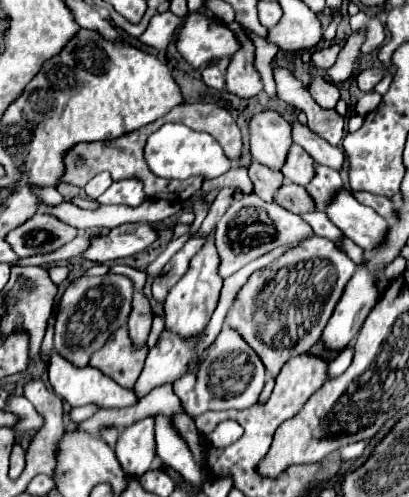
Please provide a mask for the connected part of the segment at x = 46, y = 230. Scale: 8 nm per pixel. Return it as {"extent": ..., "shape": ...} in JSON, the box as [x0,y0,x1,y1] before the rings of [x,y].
{"extent":[6,213,78,257],"shape":[[[36,213],[24,225],[14,229],[6,241],[20,257],[46,255],[58,251],[62,245],[72,241],[78,235],[76,227],[70,227],[48,213]]]}

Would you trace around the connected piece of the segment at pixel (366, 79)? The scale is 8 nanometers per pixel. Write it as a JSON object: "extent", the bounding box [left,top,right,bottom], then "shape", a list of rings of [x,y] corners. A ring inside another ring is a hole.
{"extent":[356,67,384,91],"shape":[[[372,67],[372,69],[366,69],[366,71],[362,71],[358,77],[356,77],[356,81],[358,81],[358,87],[360,87],[360,91],[372,91],[374,87],[376,87],[376,83],[380,81],[384,77],[384,71],[380,69],[380,67]]]}

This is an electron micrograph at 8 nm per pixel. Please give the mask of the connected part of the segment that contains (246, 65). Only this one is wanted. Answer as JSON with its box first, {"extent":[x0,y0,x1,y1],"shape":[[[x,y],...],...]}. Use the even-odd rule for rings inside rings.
{"extent":[226,23,264,99],"shape":[[[230,23],[228,27],[238,35],[242,47],[232,57],[232,61],[230,61],[228,69],[226,69],[226,89],[232,95],[240,97],[240,99],[252,99],[264,89],[264,85],[260,81],[260,75],[254,69],[254,45],[242,33],[238,23]]]}

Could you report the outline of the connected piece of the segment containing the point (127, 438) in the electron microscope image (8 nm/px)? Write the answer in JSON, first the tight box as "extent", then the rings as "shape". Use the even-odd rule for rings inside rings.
{"extent":[116,417,156,479],"shape":[[[146,417],[120,433],[116,443],[116,457],[124,473],[136,479],[154,467],[156,441],[152,417]]]}

